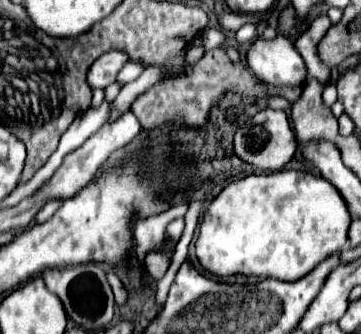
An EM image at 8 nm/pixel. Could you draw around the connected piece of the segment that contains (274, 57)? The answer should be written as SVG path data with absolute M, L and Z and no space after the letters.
M285 35L271 41L257 37L247 51L247 65L263 83L273 87L299 87L307 79L303 57Z

